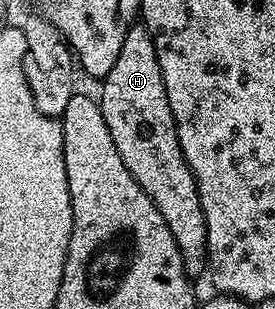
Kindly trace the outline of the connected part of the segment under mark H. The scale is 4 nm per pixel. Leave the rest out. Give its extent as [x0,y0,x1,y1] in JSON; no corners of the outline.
[98,25,207,275]

